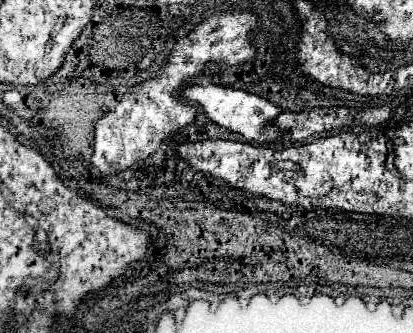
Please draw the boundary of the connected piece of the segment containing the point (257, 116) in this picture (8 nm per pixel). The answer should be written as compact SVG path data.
M216 84L190 86L190 88L182 90L182 94L188 100L200 104L212 122L216 122L232 132L242 134L246 140L254 140L258 144L268 144L268 142L280 140L280 130L276 126L272 126L272 120L276 120L276 116L282 114L282 108L272 104L270 100L264 100L264 98L250 94L250 92L244 92L244 90L234 90L234 88L216 86Z

